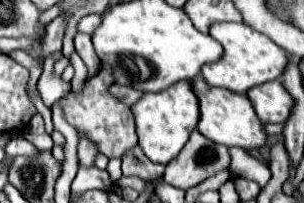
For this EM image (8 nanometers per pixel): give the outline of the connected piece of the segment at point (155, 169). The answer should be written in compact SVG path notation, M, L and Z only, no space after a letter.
M135 147L135 151L129 151L127 157L123 157L123 175L137 175L145 181L157 181L163 177L163 171L165 165L151 163L151 159L147 159L139 147Z

